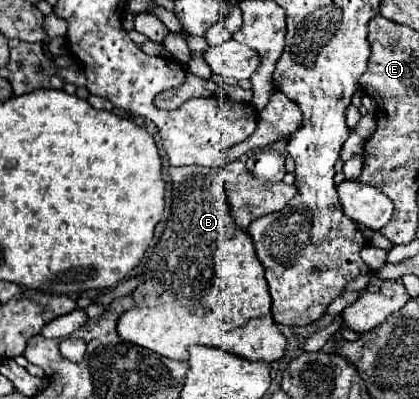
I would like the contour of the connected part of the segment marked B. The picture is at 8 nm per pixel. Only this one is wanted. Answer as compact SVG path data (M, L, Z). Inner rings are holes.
M201 165L169 167L169 175L173 179L171 215L161 239L143 265L143 283L131 293L133 307L117 321L119 337L177 361L187 361L189 345L219 347L249 361L277 361L283 357L287 339L271 317L271 295L267 291L263 265L255 255L253 241L247 229L239 227L231 217L221 169Z

